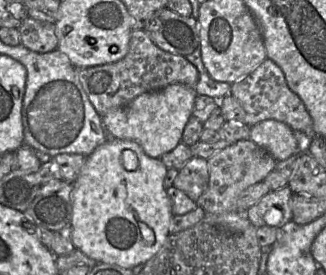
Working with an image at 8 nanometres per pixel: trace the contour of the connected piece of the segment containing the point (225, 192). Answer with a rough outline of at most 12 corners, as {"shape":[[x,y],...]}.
{"shape":[[250,139],[207,159],[197,200],[206,213],[238,211],[237,199],[277,160]]}

